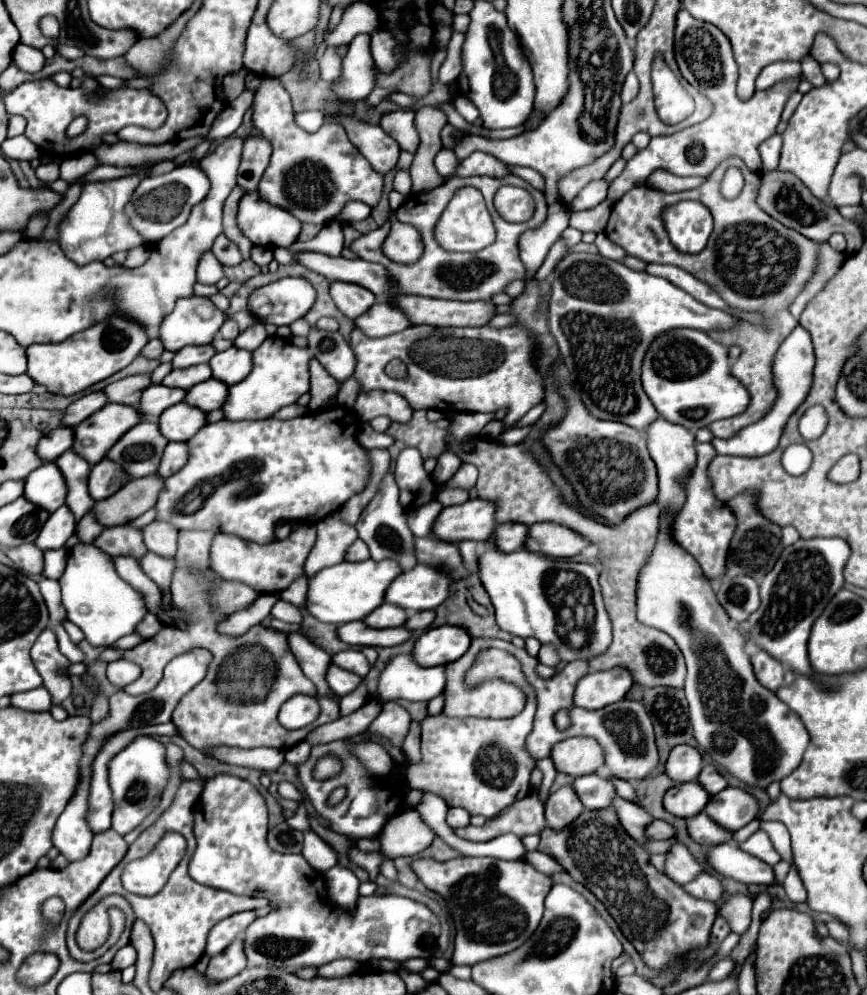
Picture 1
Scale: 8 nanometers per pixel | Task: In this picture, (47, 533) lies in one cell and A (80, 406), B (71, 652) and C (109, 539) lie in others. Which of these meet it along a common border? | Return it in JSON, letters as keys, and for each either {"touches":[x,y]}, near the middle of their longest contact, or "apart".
{"A":"apart","B":"apart","C":"apart"}

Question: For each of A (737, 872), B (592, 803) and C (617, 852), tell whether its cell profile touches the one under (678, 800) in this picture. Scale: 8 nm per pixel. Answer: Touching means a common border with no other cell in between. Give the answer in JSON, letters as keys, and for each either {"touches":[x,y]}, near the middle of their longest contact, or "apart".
{"A":"apart","B":"apart","C":"apart"}

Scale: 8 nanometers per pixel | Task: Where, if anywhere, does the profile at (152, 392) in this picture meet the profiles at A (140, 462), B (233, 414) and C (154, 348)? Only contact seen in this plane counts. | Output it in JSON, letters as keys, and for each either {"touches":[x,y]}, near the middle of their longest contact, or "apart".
{"A":{"touches":[149,419]},"B":"apart","C":"apart"}

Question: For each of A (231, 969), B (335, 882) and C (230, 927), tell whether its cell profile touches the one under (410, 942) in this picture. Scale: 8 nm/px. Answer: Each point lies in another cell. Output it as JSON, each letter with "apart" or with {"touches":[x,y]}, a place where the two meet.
{"A":{"touches":[243,950]},"B":{"touches":[330,897]},"C":{"touches":[248,926]}}

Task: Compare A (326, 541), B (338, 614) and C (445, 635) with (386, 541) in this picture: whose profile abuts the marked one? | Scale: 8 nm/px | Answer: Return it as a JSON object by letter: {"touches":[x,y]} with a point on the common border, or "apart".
{"A":{"touches":[356,531]},"B":{"touches":[390,559]},"C":"apart"}

